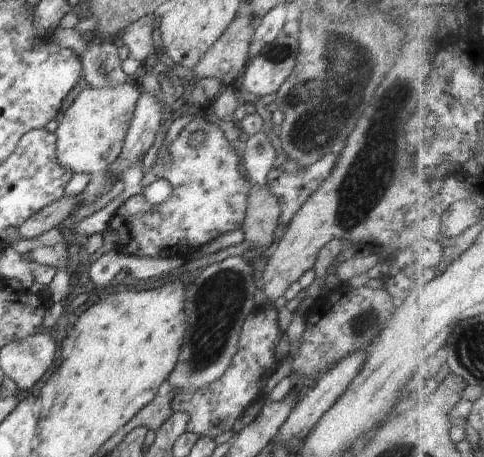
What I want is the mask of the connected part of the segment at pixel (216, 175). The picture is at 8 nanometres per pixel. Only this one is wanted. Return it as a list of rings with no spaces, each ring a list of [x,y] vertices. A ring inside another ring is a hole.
[[[205,117],[195,118],[179,132],[168,150],[171,159],[169,164],[163,164],[157,159],[151,170],[147,170],[143,175],[140,186],[144,189],[157,180],[167,180],[172,188],[169,200],[159,206],[151,206],[140,191],[123,202],[107,223],[107,226],[117,234],[117,250],[127,256],[173,257],[182,258],[185,261],[193,250],[199,250],[199,246],[215,240],[223,232],[241,229],[245,222],[247,196],[252,183],[247,179],[242,157],[238,155],[233,144],[225,138],[219,126]],[[193,134],[203,134],[203,142],[197,148],[189,146],[189,140]]]

